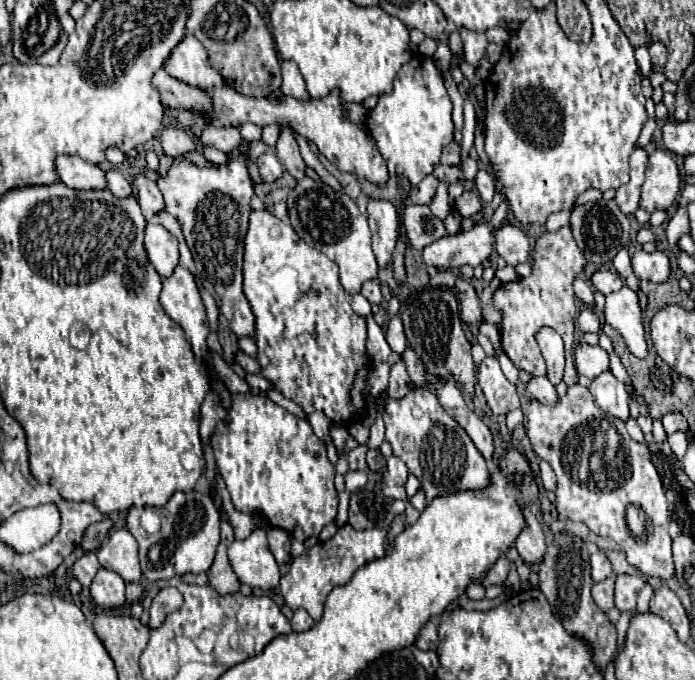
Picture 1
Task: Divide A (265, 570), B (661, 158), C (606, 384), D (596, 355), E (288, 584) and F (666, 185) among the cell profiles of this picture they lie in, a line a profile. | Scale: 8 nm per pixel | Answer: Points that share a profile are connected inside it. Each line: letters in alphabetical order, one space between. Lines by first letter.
A
B F
C
D
E

